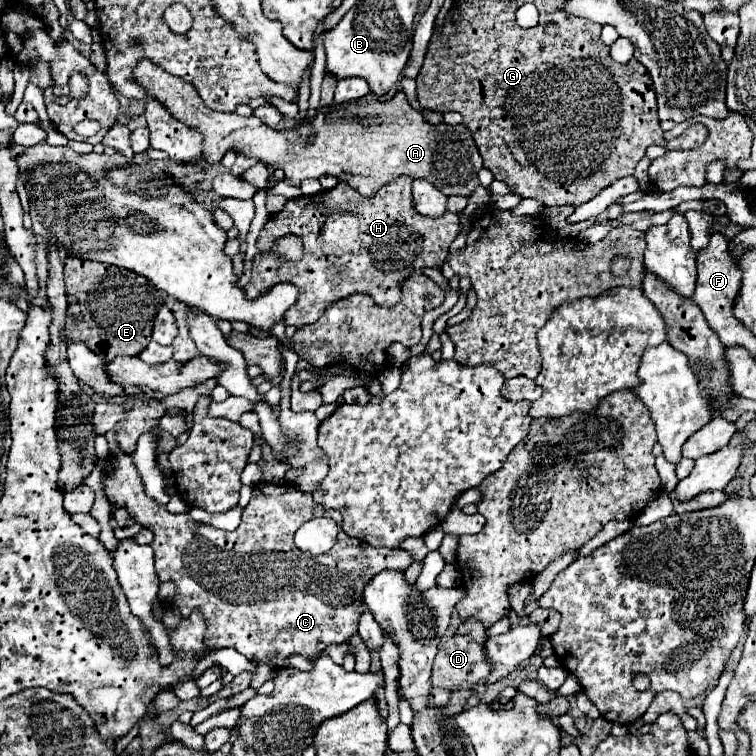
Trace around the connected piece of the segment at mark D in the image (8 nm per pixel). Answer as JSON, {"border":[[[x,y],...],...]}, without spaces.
{"border":[[[456,634],[448,640],[444,640],[438,648],[434,666],[432,666],[432,686],[434,688],[444,688],[450,692],[450,700],[448,704],[442,708],[442,714],[460,714],[468,702],[470,696],[476,694],[476,686],[484,684],[484,680],[488,678],[488,674],[492,672],[490,668],[490,660],[486,658],[484,652],[484,644],[478,644],[476,640],[472,640],[468,634]]]}

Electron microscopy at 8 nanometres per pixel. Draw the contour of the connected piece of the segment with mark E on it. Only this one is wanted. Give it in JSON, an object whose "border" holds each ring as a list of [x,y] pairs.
{"border":[[[68,258],[64,266],[64,282],[68,296],[66,338],[84,340],[86,346],[102,360],[116,356],[138,356],[152,340],[152,322],[156,312],[164,306],[168,294],[148,284],[144,276],[80,258]]]}

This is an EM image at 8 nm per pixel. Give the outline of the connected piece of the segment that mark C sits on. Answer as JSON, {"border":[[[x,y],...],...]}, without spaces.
{"border":[[[116,454],[114,472],[106,480],[106,494],[114,502],[114,506],[124,506],[130,516],[136,518],[136,522],[154,532],[154,542],[150,546],[154,550],[156,574],[160,580],[174,580],[174,604],[180,608],[182,616],[188,616],[194,608],[200,608],[204,612],[208,626],[208,648],[230,646],[246,658],[264,662],[272,668],[280,668],[282,660],[290,654],[312,658],[318,656],[332,642],[346,642],[358,630],[358,618],[362,614],[362,576],[370,578],[380,570],[404,572],[414,562],[412,554],[402,548],[360,548],[360,542],[346,532],[338,534],[336,546],[332,546],[326,554],[314,556],[308,552],[300,552],[294,546],[294,532],[300,528],[302,522],[318,516],[328,516],[342,524],[342,516],[336,510],[324,510],[312,500],[310,492],[300,492],[290,484],[256,484],[252,498],[244,508],[242,522],[234,532],[194,522],[192,518],[188,518],[188,514],[170,514],[162,504],[156,504],[152,498],[146,496],[144,484],[128,454]]]}

